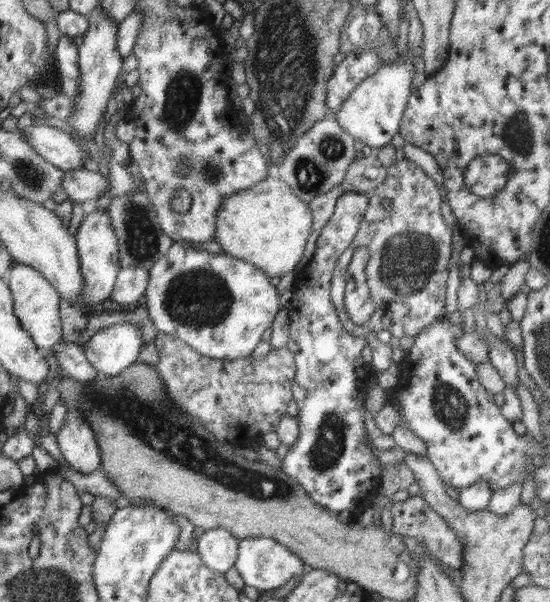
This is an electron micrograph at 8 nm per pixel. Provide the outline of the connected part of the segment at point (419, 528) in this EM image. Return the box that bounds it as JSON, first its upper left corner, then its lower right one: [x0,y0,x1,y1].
[390,495,464,569]

